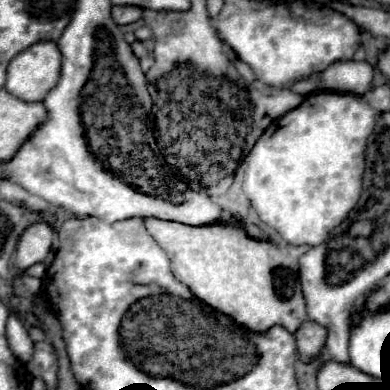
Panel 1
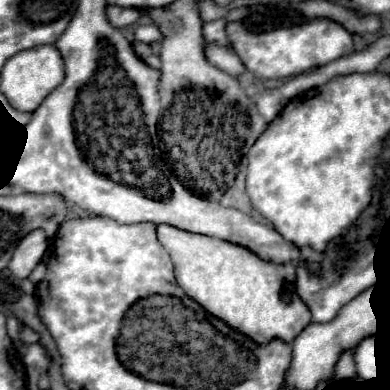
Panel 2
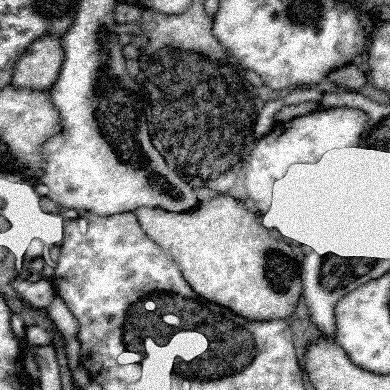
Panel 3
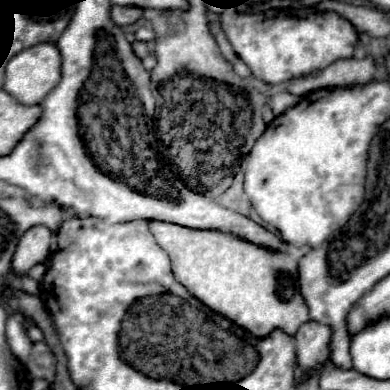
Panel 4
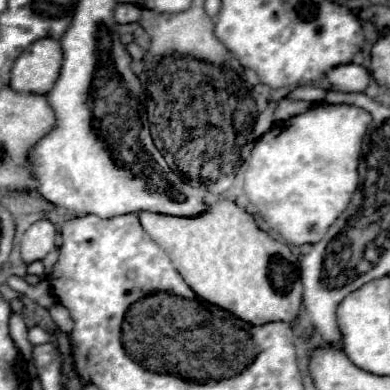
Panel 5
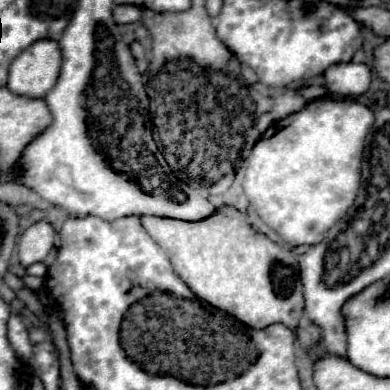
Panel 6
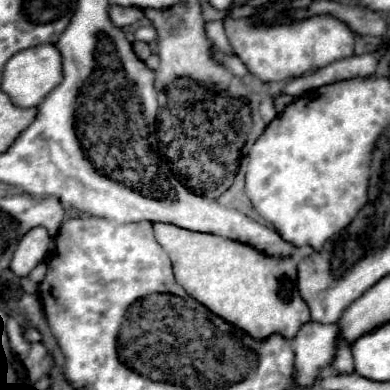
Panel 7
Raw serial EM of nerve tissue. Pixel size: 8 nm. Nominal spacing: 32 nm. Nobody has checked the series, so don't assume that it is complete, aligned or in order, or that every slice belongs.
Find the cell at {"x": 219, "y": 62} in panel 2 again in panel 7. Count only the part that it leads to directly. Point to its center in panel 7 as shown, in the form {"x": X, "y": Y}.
{"x": 234, "y": 63}

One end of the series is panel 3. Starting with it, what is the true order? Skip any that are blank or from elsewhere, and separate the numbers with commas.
3, 5, 6, 1, 4, 7, 2

